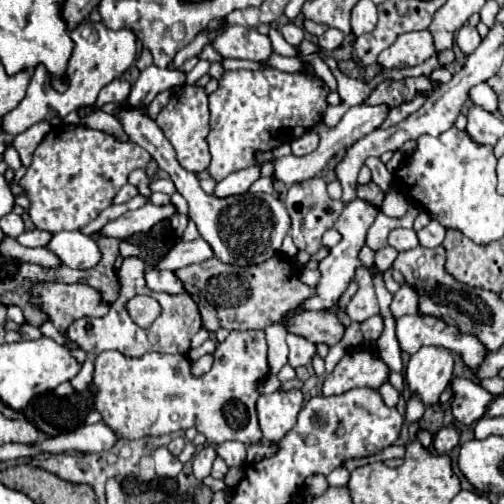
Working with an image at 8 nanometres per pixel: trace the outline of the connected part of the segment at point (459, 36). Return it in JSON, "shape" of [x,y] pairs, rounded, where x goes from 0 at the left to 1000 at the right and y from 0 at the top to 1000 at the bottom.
{"shape":[[[921,48],[921,52],[905,63],[905,87],[909,87],[909,95],[913,95],[925,111],[929,111],[933,103],[940,103],[952,83],[956,83],[956,75],[952,75],[948,60],[944,60],[940,52],[933,52],[933,48]]]}

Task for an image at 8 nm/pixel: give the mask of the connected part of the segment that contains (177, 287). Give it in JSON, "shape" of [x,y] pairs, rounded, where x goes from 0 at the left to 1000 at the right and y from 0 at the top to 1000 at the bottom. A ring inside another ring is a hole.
{"shape":[[[290,536],[290,567],[306,579],[365,583],[365,563],[357,563],[357,552],[337,536]]]}

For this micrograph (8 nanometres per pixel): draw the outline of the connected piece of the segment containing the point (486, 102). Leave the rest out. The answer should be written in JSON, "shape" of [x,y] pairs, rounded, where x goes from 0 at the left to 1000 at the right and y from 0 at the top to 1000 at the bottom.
{"shape":[[[960,163],[960,167],[944,167],[937,179],[933,179],[933,198],[944,206],[944,210],[956,210],[964,218],[984,218],[980,202],[984,202],[984,183],[976,183],[976,175]]]}

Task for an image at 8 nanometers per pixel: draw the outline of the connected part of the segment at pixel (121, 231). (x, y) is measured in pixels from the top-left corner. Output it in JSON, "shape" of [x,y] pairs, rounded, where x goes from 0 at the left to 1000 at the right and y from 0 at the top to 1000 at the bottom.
{"shape":[[[302,401],[286,405],[274,417],[258,417],[250,425],[242,425],[234,437],[210,444],[198,464],[206,468],[222,468],[222,472],[254,472],[262,464],[274,460],[294,460],[306,444],[313,444],[317,437],[341,433],[349,425],[349,409],[345,405],[329,405],[329,409],[306,409]]]}

